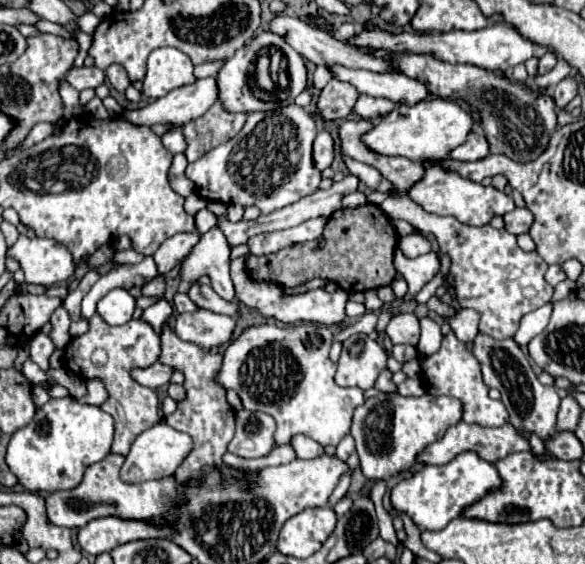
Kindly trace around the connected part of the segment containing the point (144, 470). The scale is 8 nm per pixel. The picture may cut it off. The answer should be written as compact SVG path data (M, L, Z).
M158 423L146 431L142 431L138 435L138 439L132 443L132 449L126 455L126 461L122 465L120 477L126 483L142 483L142 481L174 475L174 471L180 467L180 463L186 459L186 455L190 453L192 447L194 447L194 443L192 443L190 435L176 431L174 427L170 427L166 423Z

